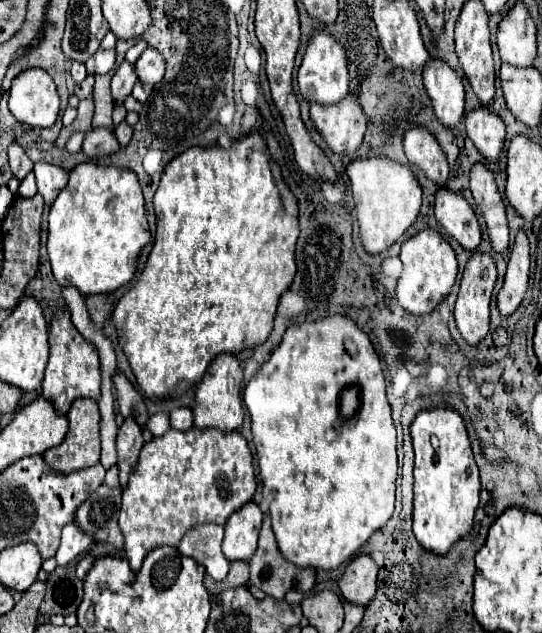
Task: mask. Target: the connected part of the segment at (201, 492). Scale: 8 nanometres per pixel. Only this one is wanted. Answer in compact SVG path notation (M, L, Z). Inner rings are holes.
M170 428L164 436L144 444L138 466L122 494L120 530L124 536L124 556L132 570L140 570L144 558L160 546L178 546L180 538L200 524L224 524L232 512L252 500L256 492L254 458L242 434L222 434L218 430L190 428L186 432Z

